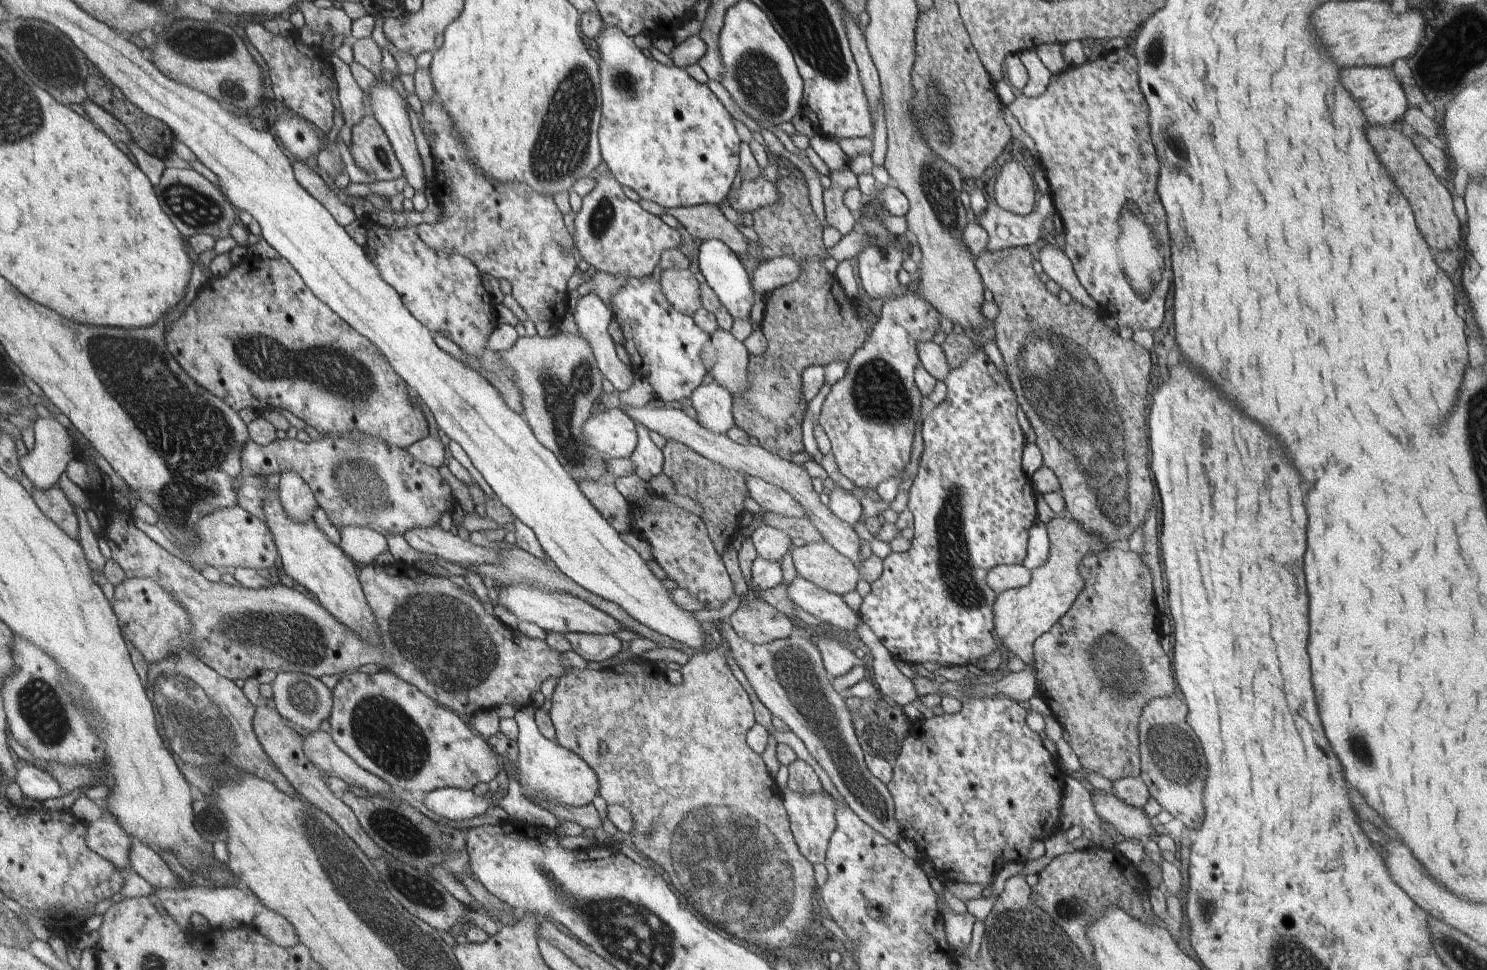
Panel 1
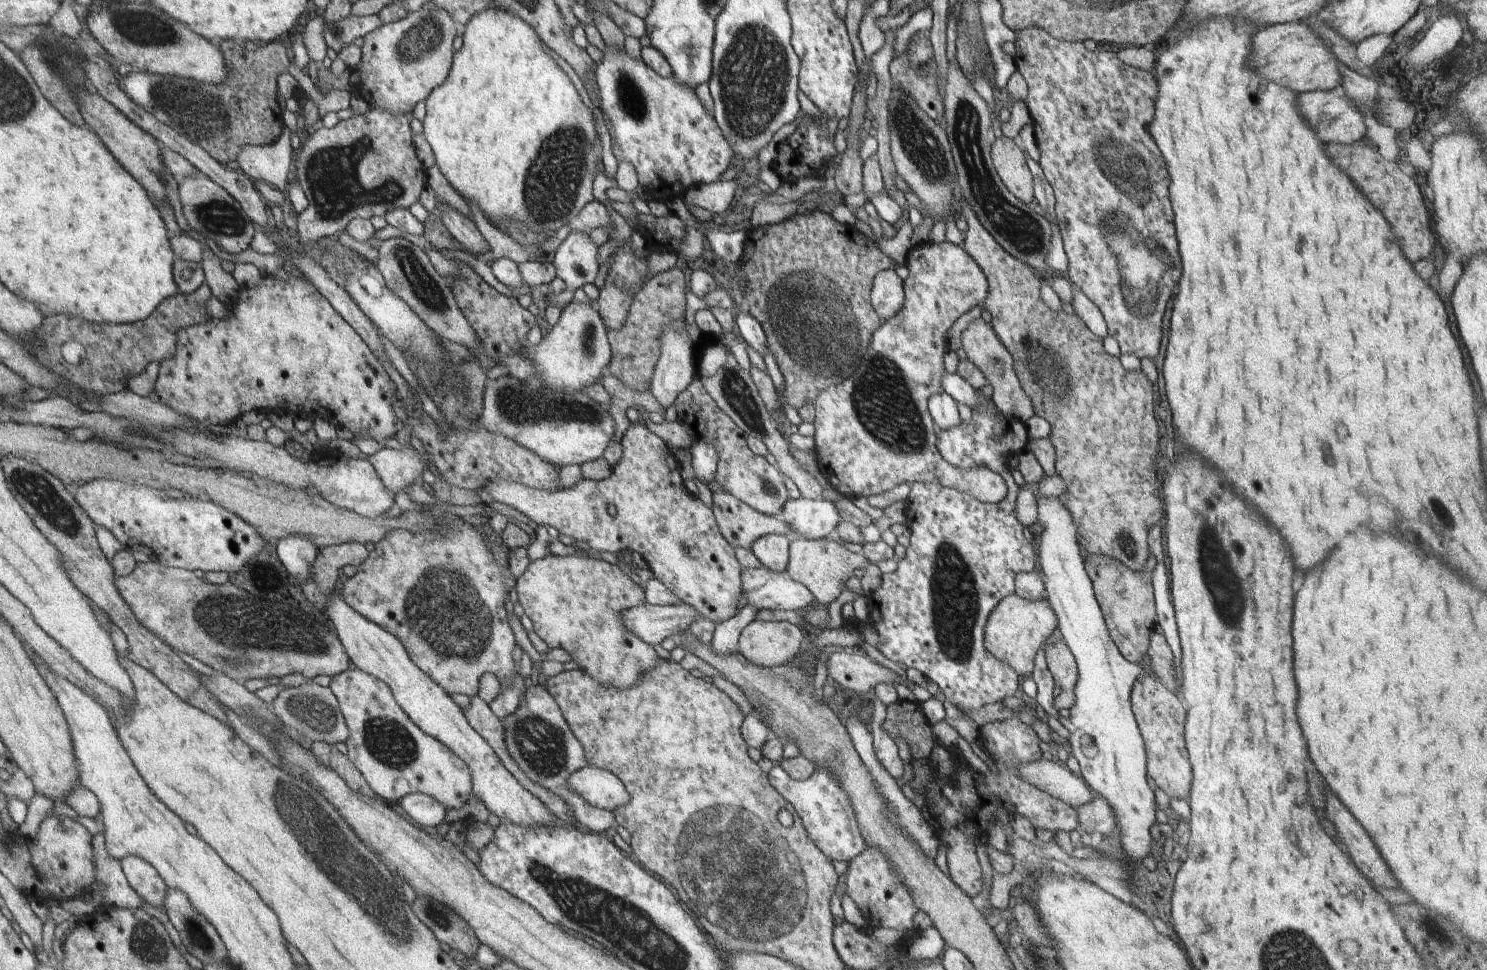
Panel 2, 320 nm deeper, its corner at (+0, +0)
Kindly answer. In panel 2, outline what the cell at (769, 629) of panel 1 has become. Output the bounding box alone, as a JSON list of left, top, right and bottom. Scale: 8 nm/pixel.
[738,621,807,667]

